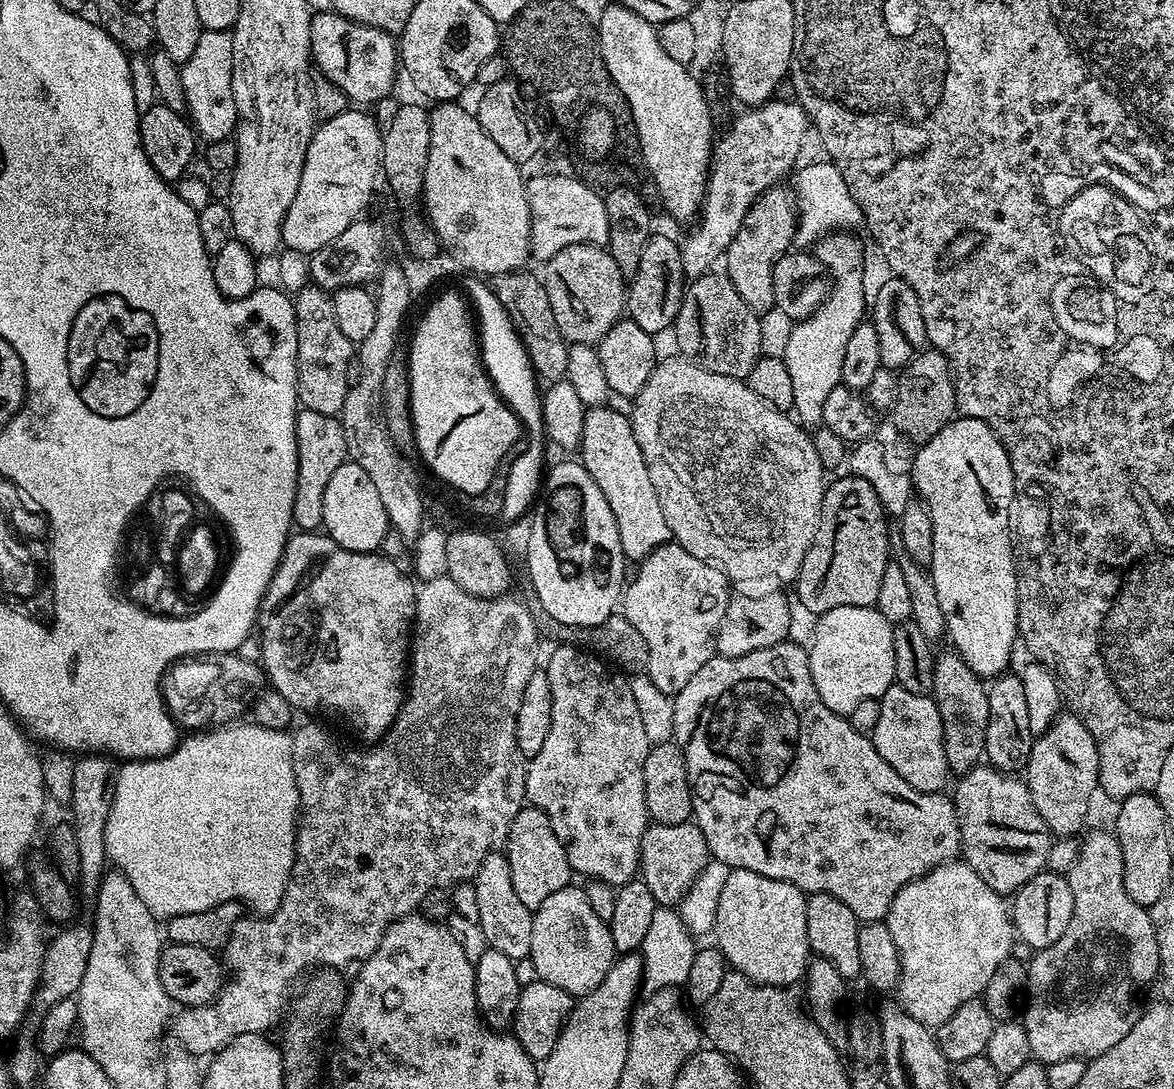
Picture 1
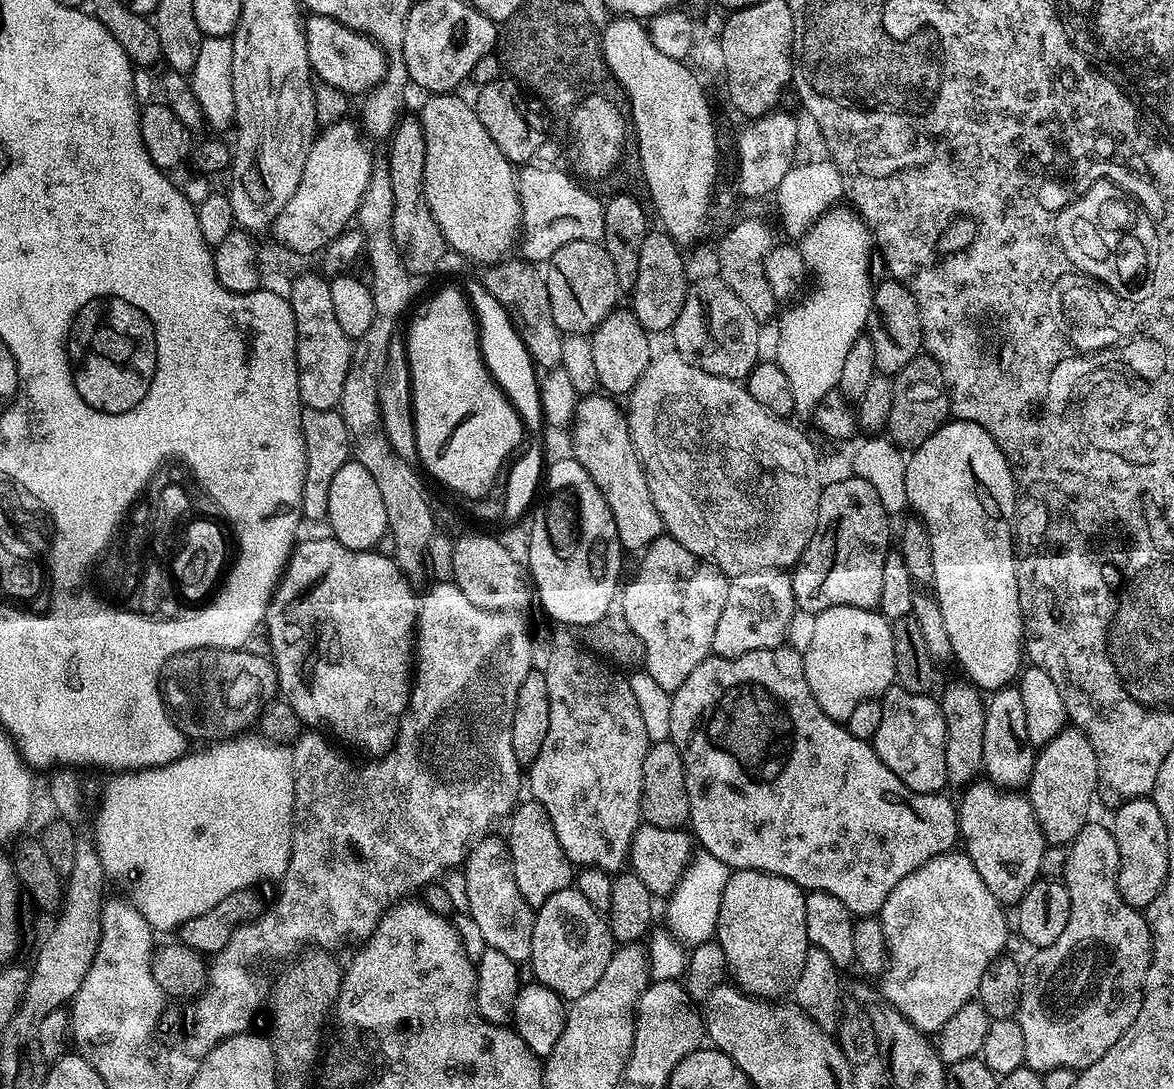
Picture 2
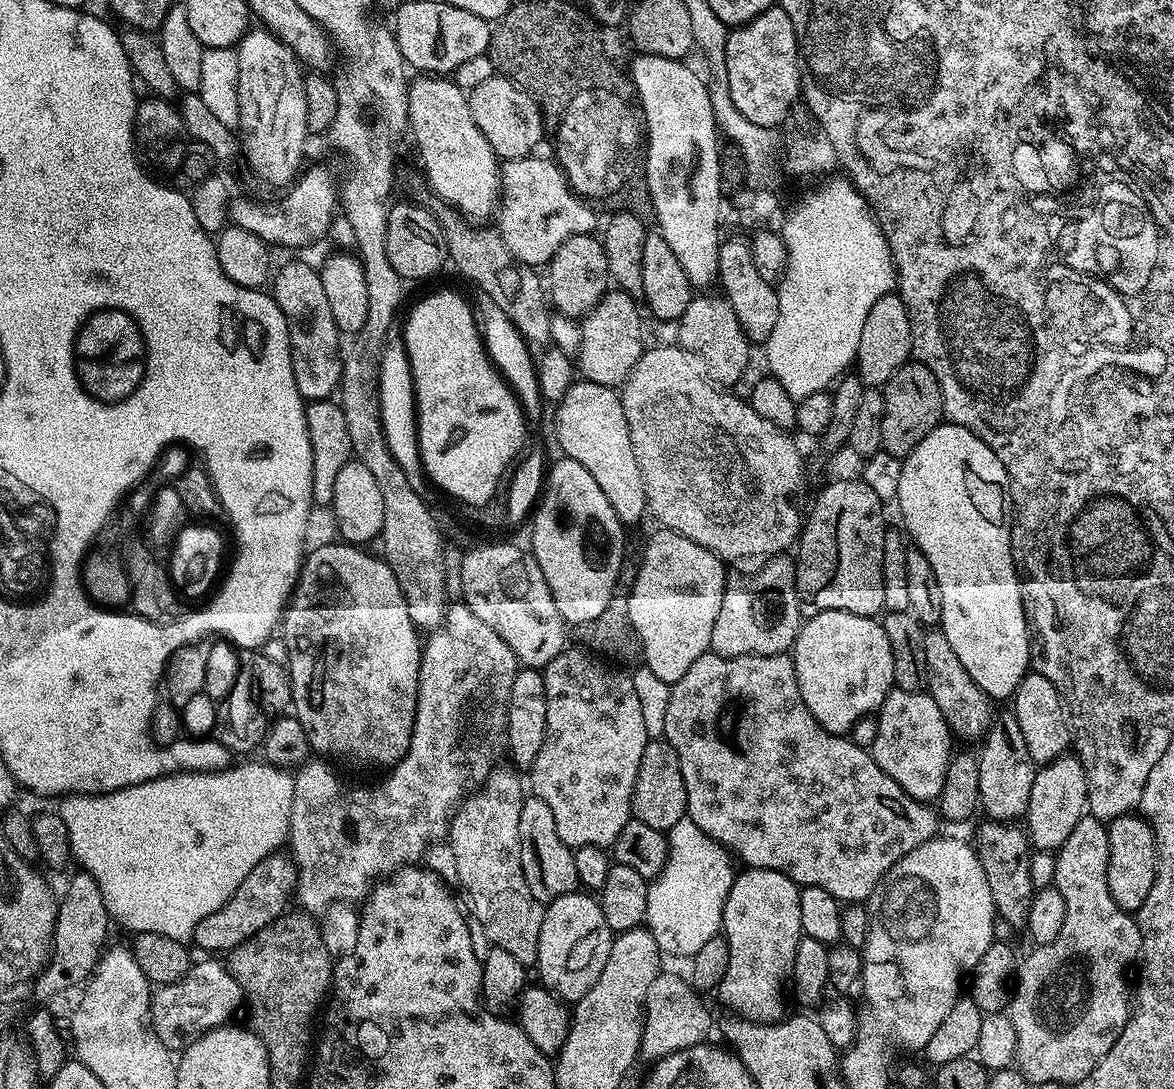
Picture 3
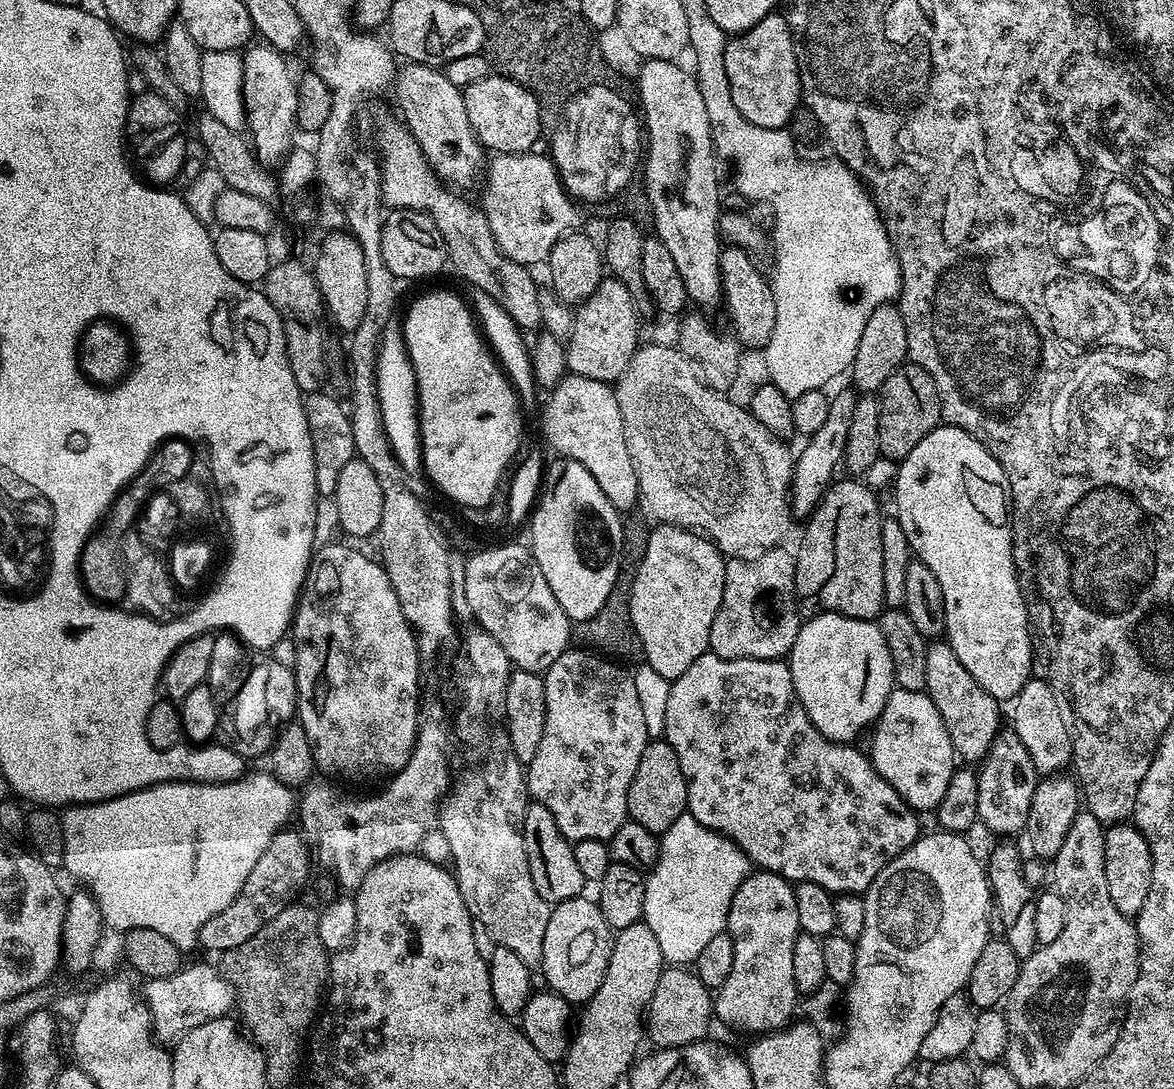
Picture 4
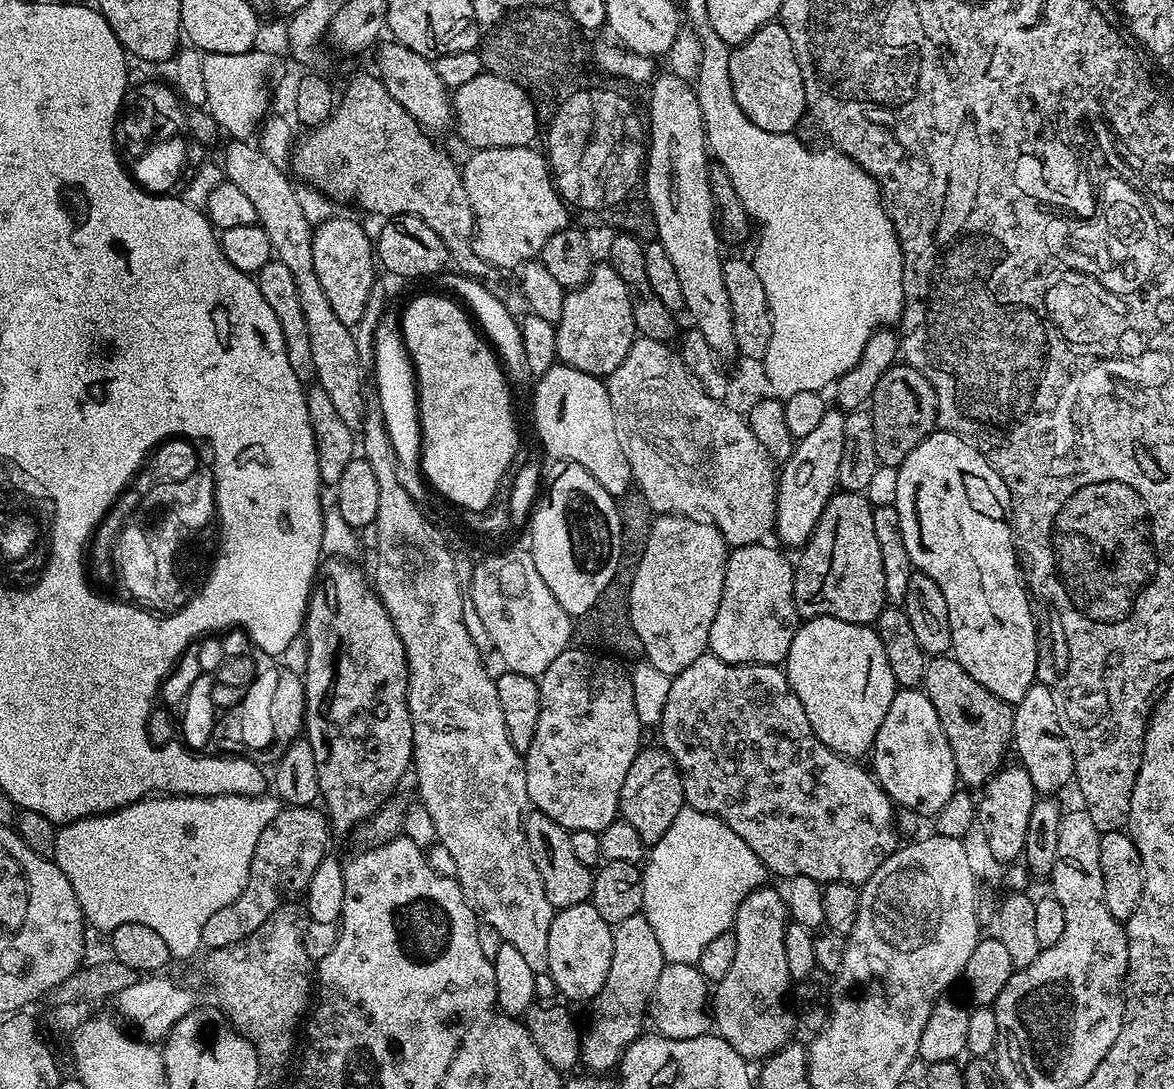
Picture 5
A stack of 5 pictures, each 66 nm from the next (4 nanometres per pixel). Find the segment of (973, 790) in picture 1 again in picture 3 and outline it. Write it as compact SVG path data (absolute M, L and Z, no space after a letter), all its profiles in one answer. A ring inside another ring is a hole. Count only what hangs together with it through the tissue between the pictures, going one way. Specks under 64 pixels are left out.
M993 818L985 821L985 824L976 832L974 847L976 855L982 862L986 882L990 882L990 894L994 898L996 915L1003 923L1005 920L1008 924L1027 925L1034 889L1030 878L1032 858L1025 829L1015 828L1015 823L1001 822Z

